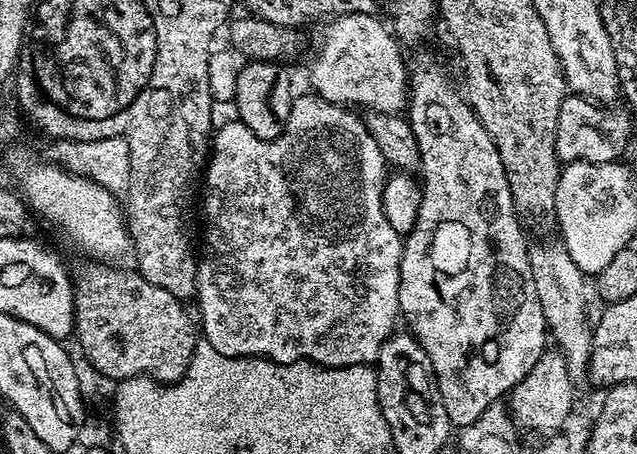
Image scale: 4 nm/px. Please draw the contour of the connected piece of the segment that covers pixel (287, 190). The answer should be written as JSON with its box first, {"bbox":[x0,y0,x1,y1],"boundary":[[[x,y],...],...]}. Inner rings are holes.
{"bbox":[196,94,403,368],"boundary":[[[309,94],[310,96],[293,97],[290,113],[286,119],[286,124],[282,127],[282,133],[271,140],[261,140],[256,138],[256,134],[252,134],[252,130],[248,130],[248,126],[244,126],[242,121],[234,118],[231,124],[226,124],[222,129],[215,131],[212,136],[212,147],[209,149],[208,156],[210,159],[210,167],[204,172],[204,184],[206,180],[206,189],[200,192],[200,212],[202,208],[202,216],[206,219],[206,229],[202,232],[202,244],[200,240],[200,255],[197,257],[198,273],[196,276],[196,301],[198,300],[198,312],[200,317],[201,335],[212,346],[212,350],[220,350],[220,354],[225,356],[261,356],[264,360],[275,360],[278,364],[291,364],[297,360],[308,360],[312,364],[320,364],[323,368],[347,368],[348,366],[356,366],[357,364],[373,365],[377,361],[380,352],[380,346],[384,344],[389,336],[395,335],[396,328],[394,323],[399,323],[400,313],[398,310],[398,270],[399,260],[402,257],[403,237],[396,230],[392,230],[392,226],[388,226],[388,218],[384,218],[384,208],[382,206],[382,183],[388,175],[388,163],[382,157],[380,149],[376,146],[376,141],[372,138],[366,128],[366,121],[361,115],[357,116],[357,111],[351,110],[349,107],[333,104],[328,102],[323,96],[317,94]]]}

